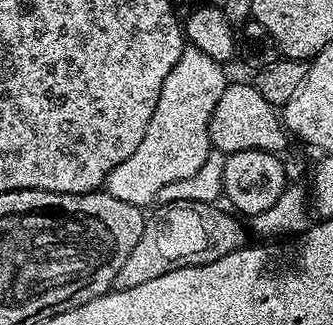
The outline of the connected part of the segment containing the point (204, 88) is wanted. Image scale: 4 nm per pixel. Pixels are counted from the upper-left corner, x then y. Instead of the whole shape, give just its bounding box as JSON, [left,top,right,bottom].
[107,46,226,208]

